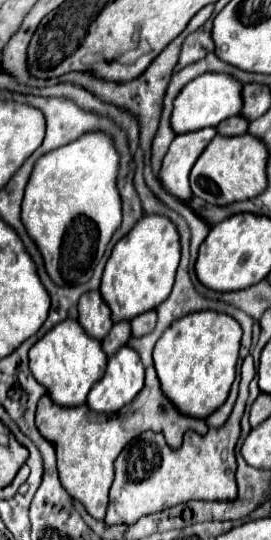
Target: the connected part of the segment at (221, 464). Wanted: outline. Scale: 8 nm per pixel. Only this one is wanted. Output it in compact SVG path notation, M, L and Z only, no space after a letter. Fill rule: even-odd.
M247 356L241 366L239 398L229 420L221 428L209 428L205 436L189 430L183 436L181 448L173 450L167 446L163 434L143 432L133 438L119 458L115 460L115 480L109 494L107 524L133 524L141 516L159 512L163 508L187 502L187 500L235 500L235 444L239 438L239 420L245 412L245 402L249 396L249 382L255 376L253 358Z

